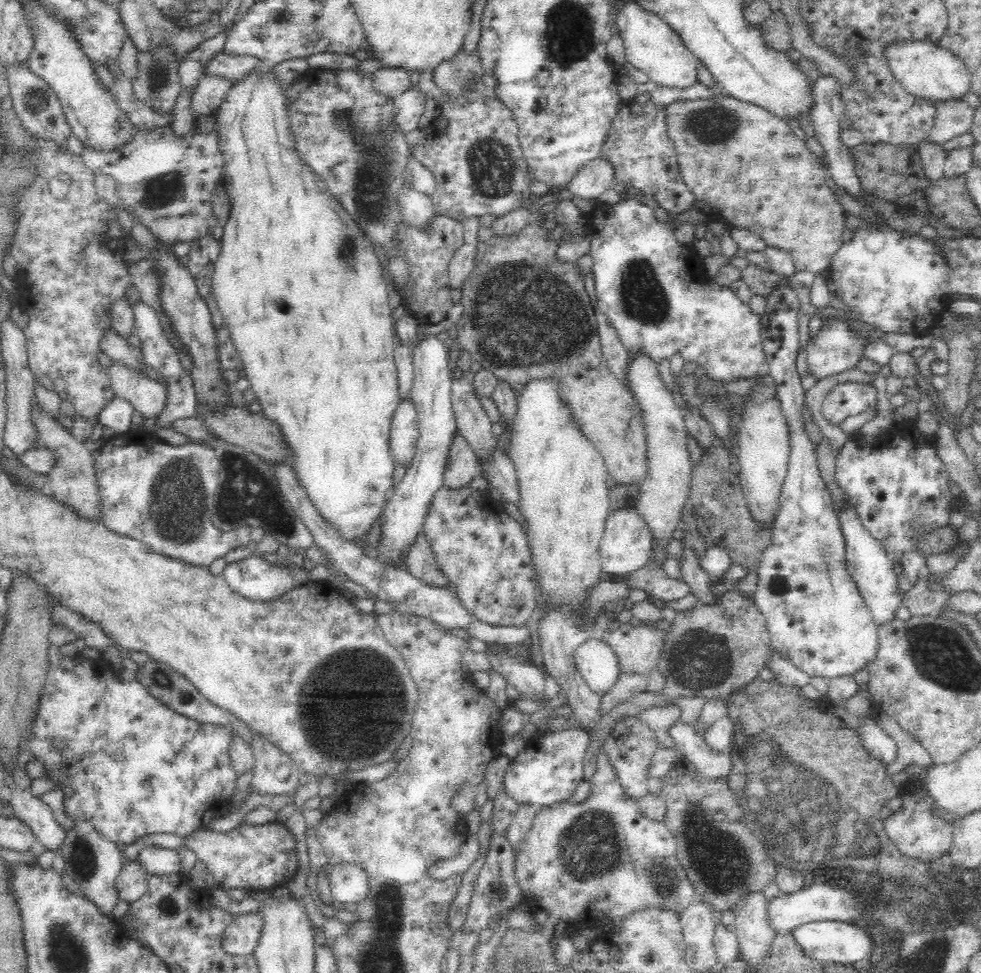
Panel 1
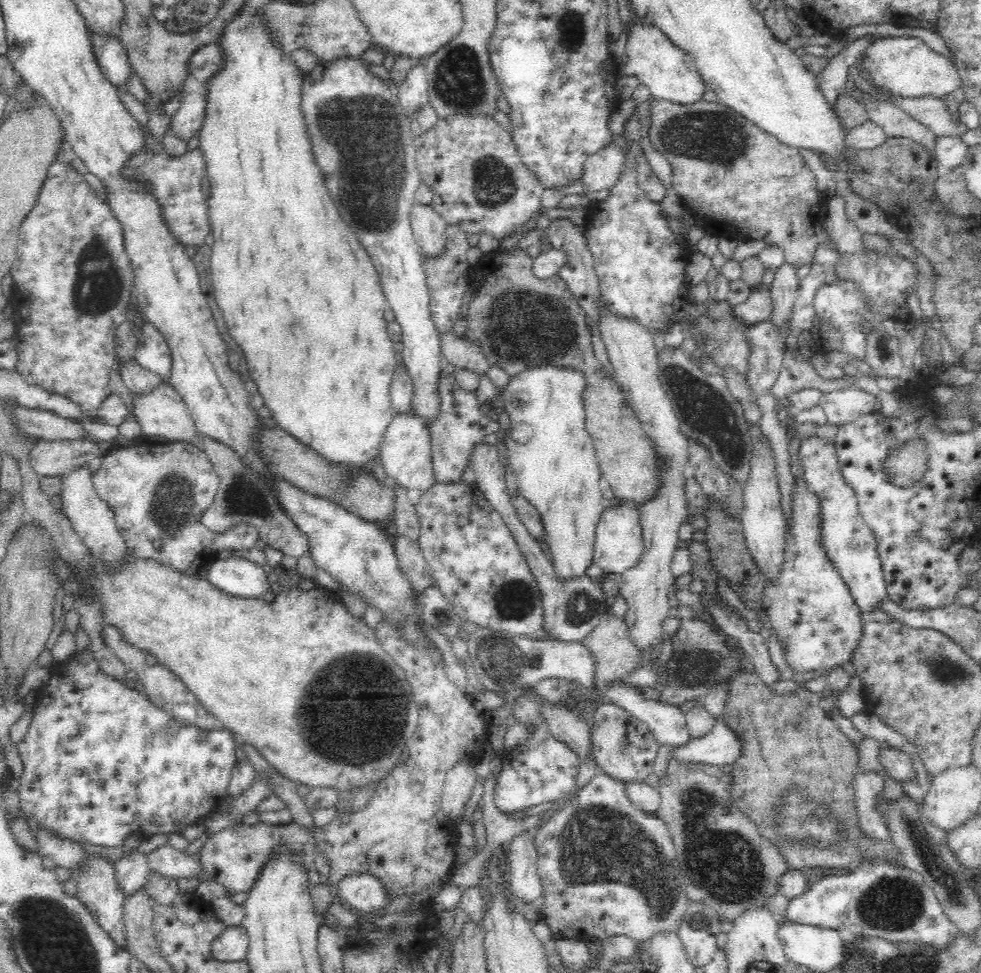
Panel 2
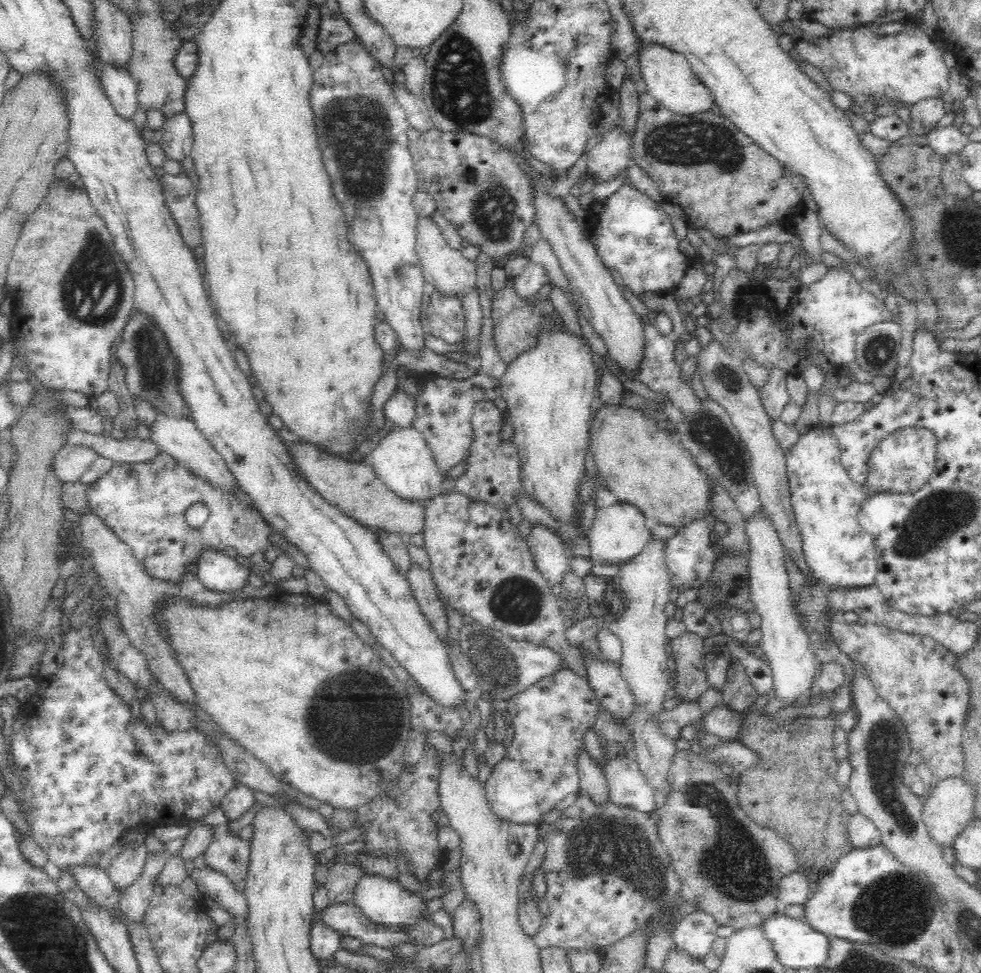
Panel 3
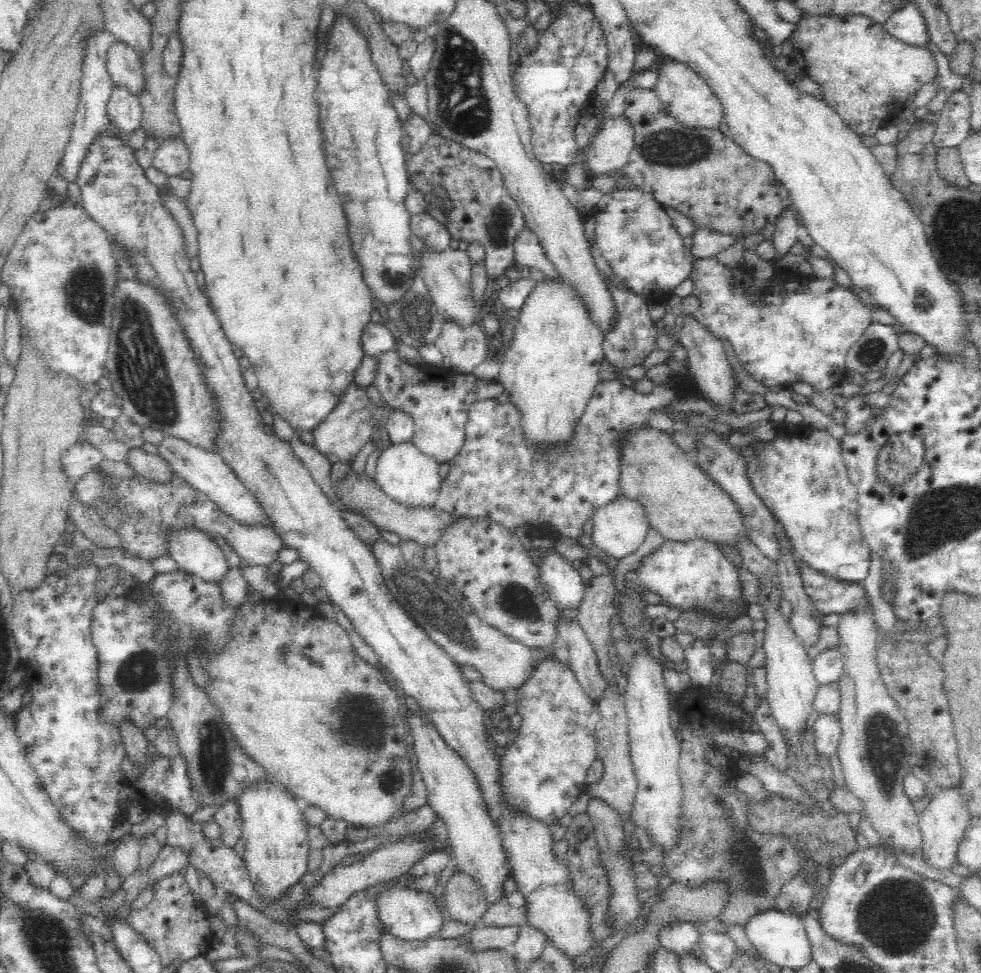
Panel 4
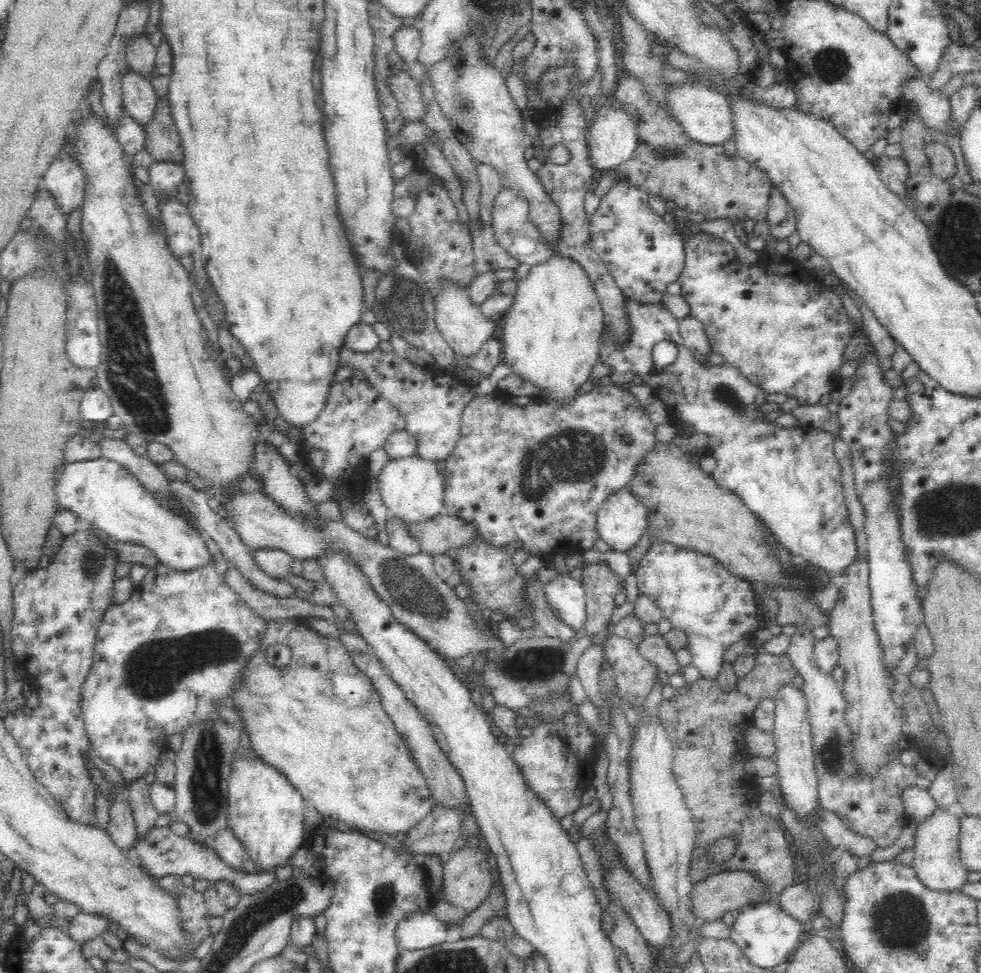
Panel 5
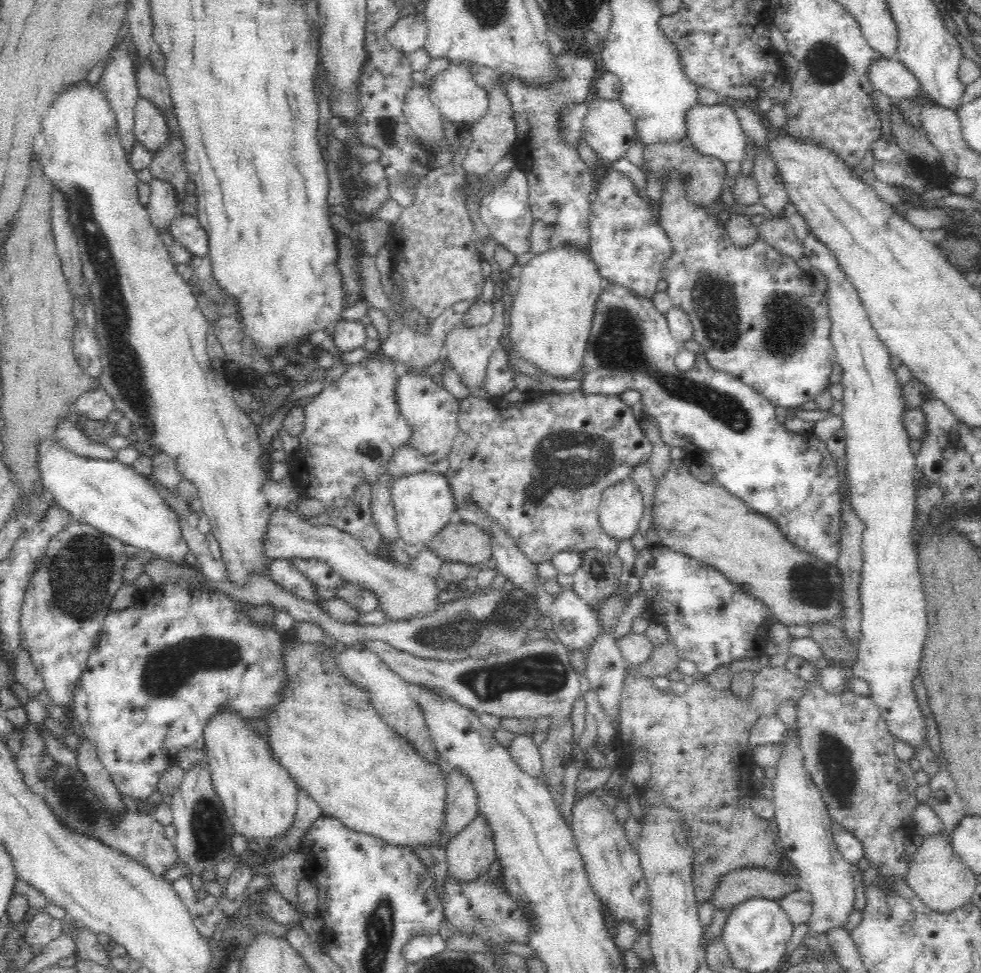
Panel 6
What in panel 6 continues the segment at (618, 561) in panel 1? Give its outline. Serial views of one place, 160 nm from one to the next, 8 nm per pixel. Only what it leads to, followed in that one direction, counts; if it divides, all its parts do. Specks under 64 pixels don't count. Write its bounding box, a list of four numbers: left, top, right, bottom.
[598,479,644,544]

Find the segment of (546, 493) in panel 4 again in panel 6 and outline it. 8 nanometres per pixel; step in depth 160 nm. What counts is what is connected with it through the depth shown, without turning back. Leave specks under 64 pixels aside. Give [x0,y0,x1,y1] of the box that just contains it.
[443,389,653,563]

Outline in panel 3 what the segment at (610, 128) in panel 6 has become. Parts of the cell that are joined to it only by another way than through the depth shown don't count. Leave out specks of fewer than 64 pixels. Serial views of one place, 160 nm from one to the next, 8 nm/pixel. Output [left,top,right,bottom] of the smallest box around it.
[585,127,630,184]

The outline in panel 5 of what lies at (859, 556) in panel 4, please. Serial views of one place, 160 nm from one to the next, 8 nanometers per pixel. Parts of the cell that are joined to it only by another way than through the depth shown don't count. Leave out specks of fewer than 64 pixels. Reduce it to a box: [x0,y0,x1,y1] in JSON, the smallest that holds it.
[600,299,860,581]

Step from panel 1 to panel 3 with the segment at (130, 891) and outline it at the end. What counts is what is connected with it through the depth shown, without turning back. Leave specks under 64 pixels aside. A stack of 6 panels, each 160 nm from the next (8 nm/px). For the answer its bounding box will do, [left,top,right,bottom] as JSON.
[107,845,148,890]

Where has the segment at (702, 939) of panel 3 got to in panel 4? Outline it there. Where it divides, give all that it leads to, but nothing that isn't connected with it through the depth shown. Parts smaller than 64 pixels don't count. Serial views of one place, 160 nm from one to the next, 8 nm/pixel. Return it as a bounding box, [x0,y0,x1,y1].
[660,921,700,955]

